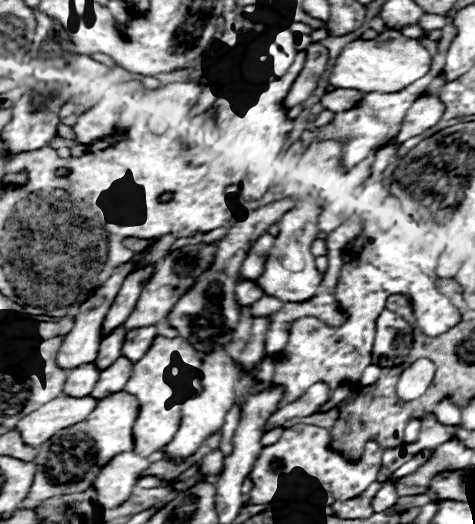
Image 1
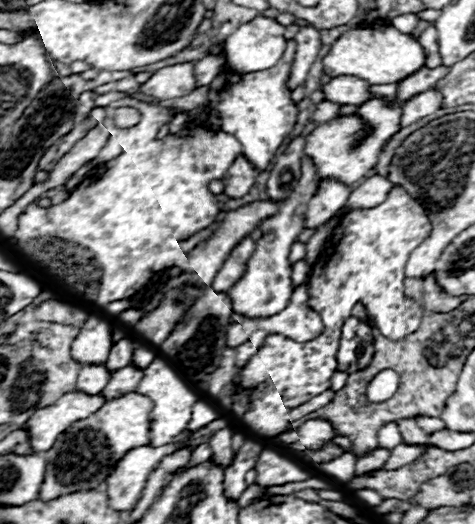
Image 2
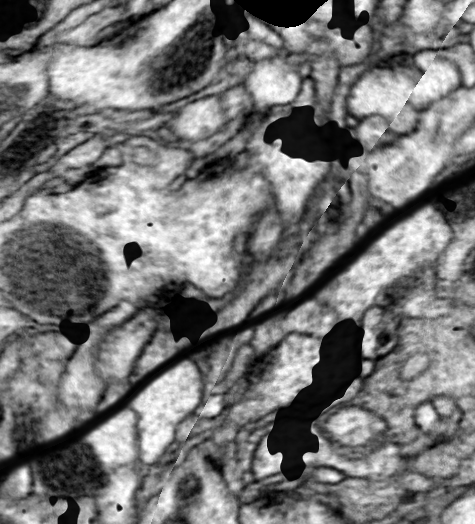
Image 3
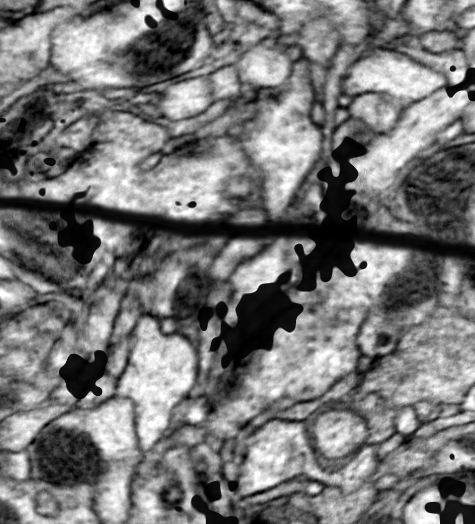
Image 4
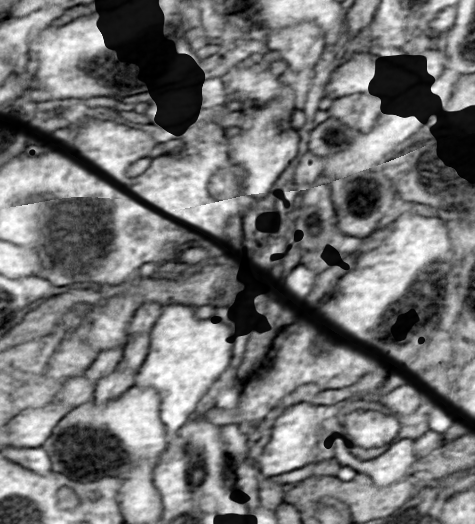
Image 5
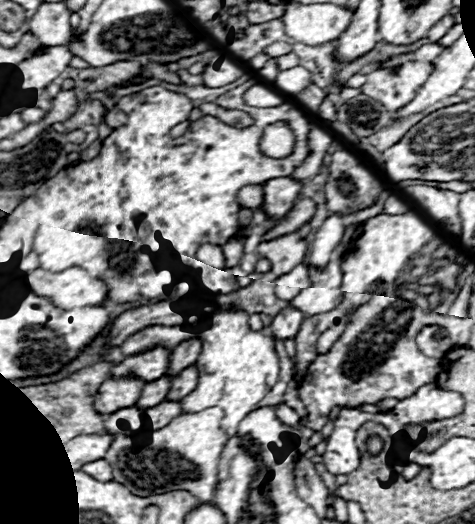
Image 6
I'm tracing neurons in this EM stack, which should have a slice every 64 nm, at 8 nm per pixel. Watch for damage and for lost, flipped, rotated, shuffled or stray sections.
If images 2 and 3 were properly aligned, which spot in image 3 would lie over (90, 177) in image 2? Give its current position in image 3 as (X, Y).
(92, 177)

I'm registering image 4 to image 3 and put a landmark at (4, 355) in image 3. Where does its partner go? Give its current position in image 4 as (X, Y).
(3, 326)

